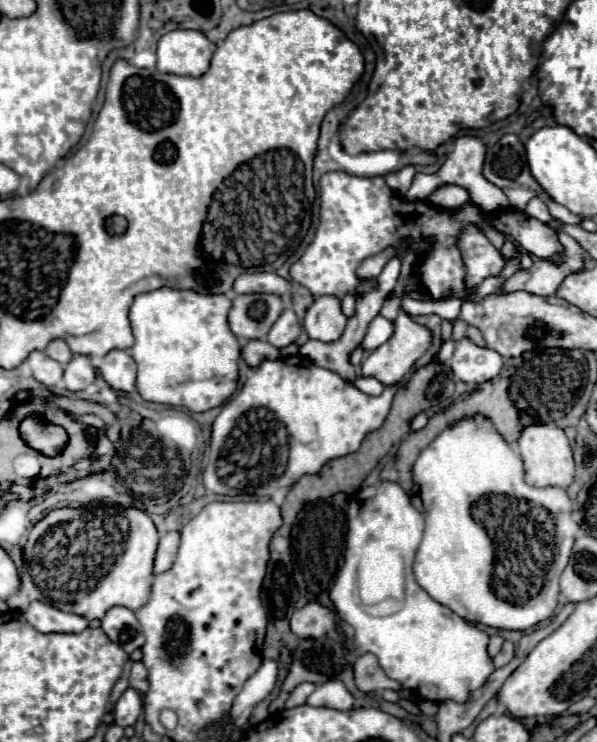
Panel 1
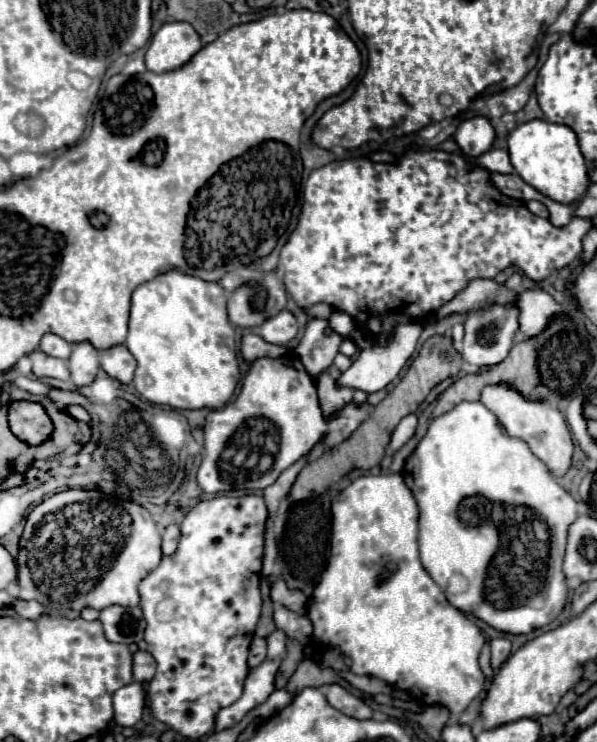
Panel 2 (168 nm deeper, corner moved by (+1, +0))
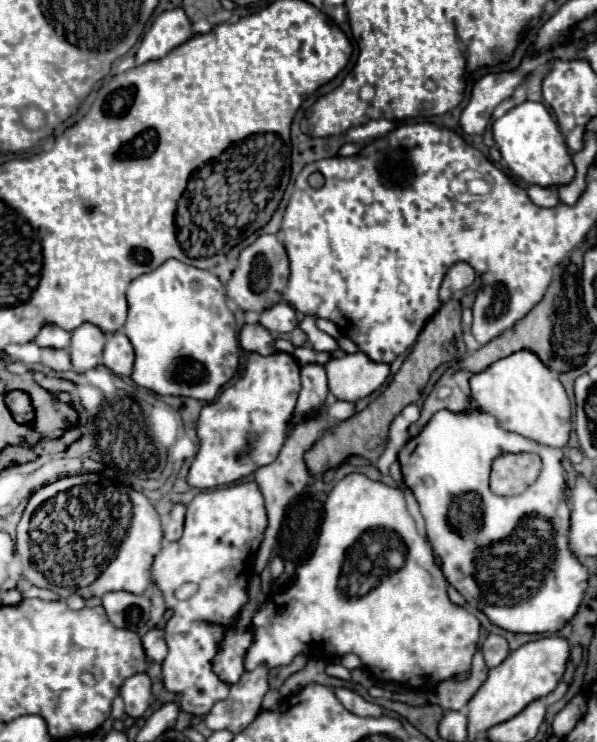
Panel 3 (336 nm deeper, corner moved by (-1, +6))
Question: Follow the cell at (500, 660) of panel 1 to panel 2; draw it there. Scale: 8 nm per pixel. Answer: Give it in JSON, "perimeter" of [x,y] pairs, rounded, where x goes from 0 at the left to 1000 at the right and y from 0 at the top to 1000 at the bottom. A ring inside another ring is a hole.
{"perimeter":[[[829,860],[819,865],[819,871],[822,871],[822,898],[826,903],[836,903],[839,895],[856,881],[856,865],[849,860]]]}

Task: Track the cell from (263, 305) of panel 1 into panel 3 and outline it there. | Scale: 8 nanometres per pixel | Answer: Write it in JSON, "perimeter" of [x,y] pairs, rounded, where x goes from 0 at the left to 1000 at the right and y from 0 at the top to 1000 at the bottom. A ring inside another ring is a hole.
{"perimeter":[[[437,318],[420,332],[414,332],[400,345],[400,358],[394,361],[387,377],[380,380],[380,399],[407,418],[441,420],[474,404],[474,391],[484,380],[484,350],[474,329],[464,318]]]}

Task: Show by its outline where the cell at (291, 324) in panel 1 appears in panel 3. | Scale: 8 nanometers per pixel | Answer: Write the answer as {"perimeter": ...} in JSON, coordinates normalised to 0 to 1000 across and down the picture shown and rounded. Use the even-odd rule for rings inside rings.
{"perimeter":[[[467,407],[447,420],[437,420],[437,439],[444,439],[451,447],[487,447],[497,437],[494,418],[481,407]]]}

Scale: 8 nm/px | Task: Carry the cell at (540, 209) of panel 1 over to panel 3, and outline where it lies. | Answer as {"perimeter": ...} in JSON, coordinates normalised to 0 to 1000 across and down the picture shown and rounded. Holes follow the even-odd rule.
{"perimeter":[[[886,251],[883,256],[886,267],[893,275],[906,278],[906,280],[926,280],[936,275],[933,267],[933,253],[903,253],[903,251]]]}

